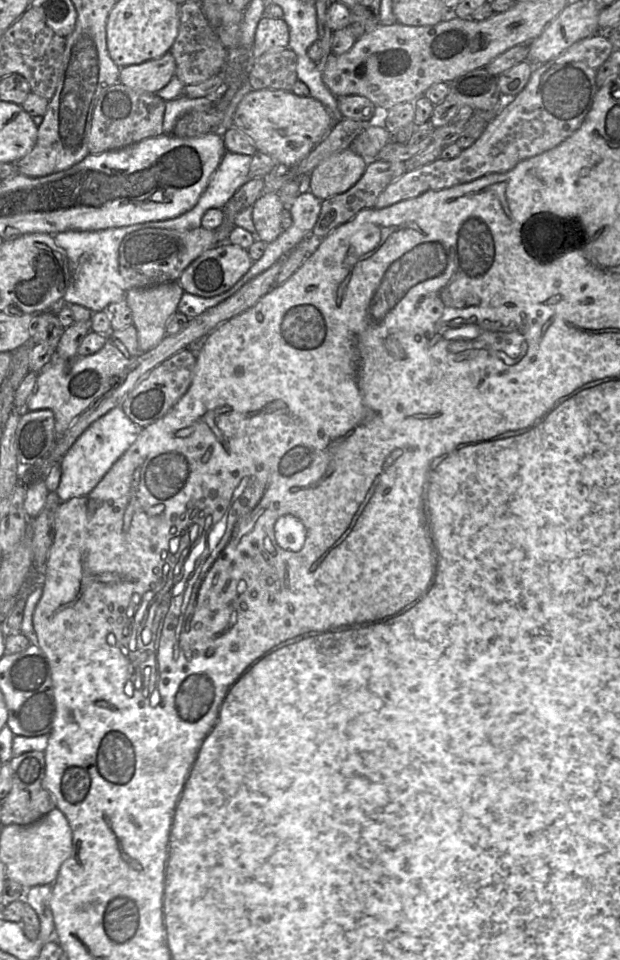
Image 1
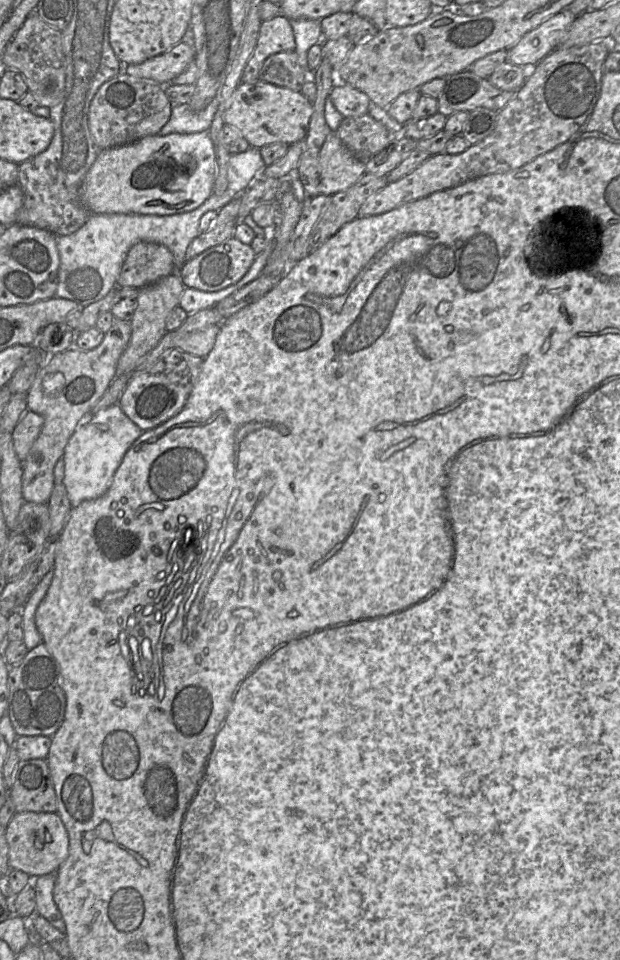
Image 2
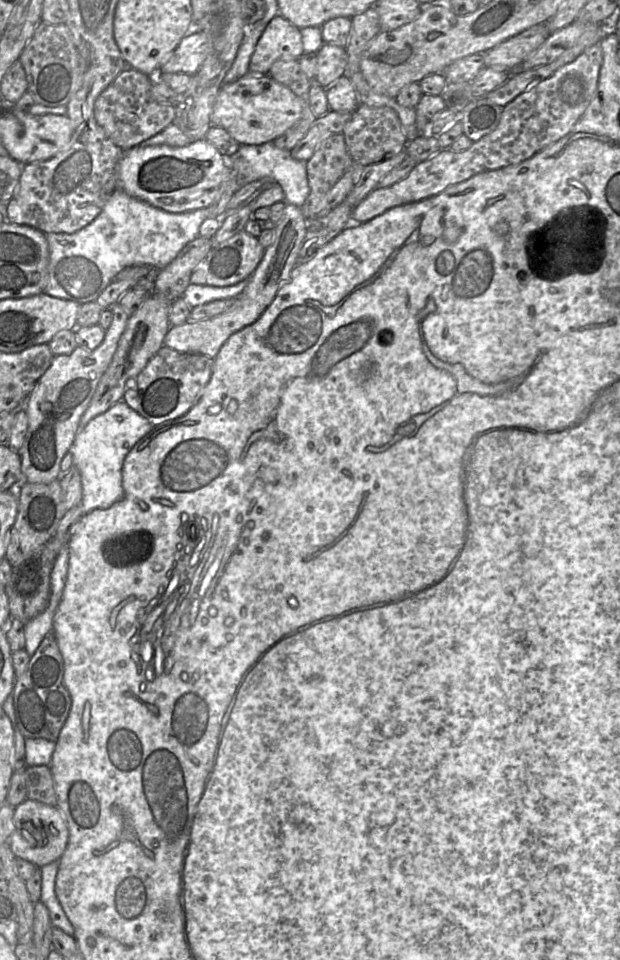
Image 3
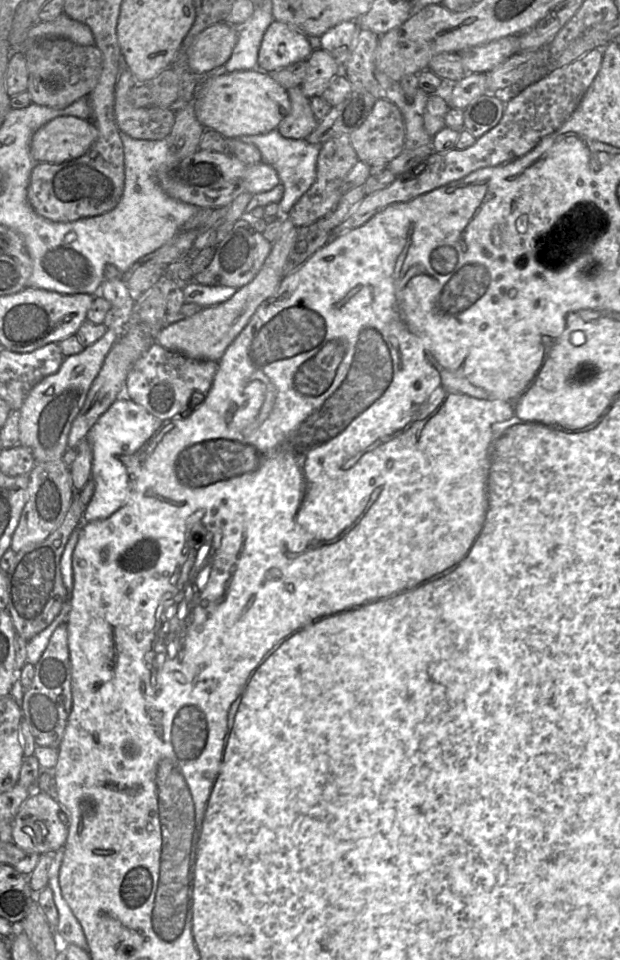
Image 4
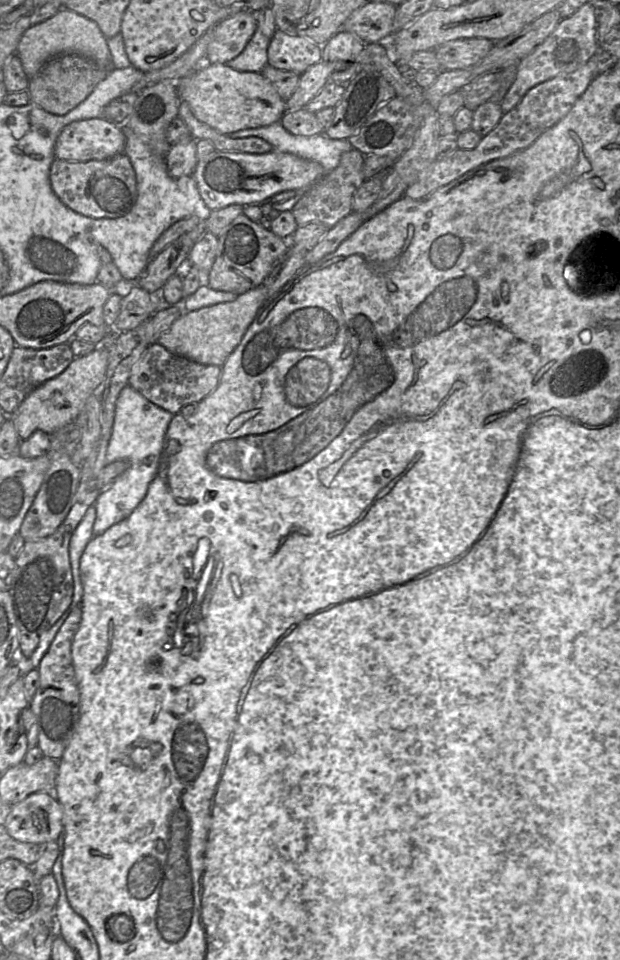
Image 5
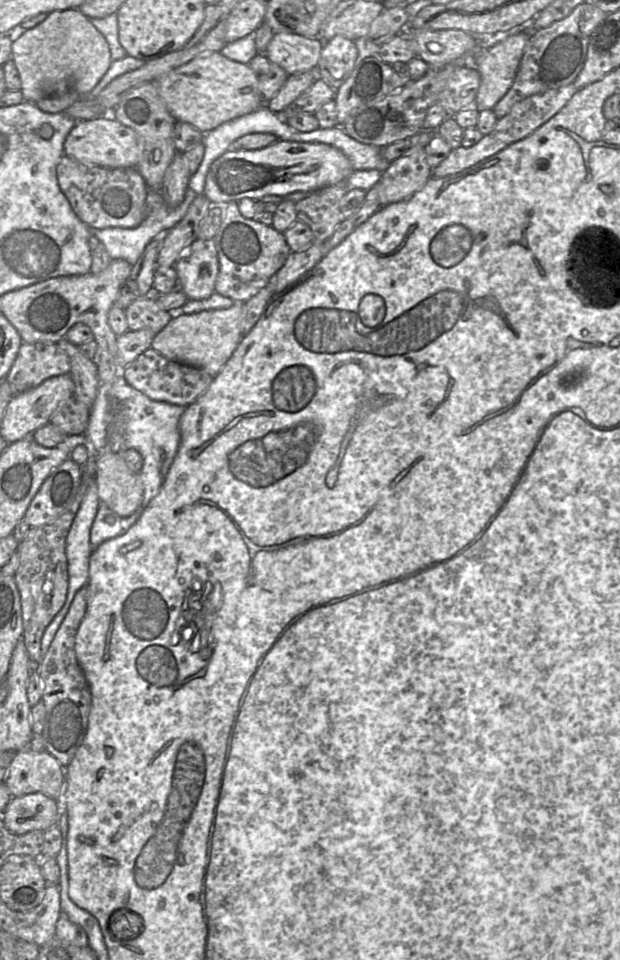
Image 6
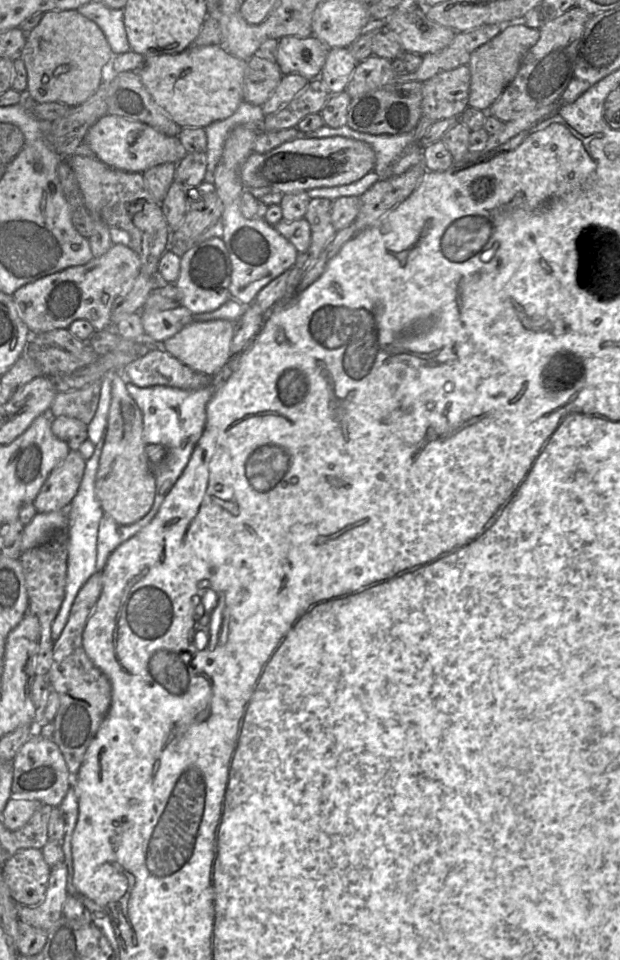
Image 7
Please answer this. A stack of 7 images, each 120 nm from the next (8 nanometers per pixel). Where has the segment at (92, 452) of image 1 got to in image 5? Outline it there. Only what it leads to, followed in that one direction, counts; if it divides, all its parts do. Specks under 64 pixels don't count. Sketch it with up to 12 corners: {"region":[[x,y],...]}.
{"region":[[131,386],[115,403],[94,537],[126,519],[156,475],[174,414]]}

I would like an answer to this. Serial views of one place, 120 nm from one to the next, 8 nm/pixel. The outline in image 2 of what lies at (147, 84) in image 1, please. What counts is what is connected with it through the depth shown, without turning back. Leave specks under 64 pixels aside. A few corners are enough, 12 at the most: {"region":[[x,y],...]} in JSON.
{"region":[[182,40],[128,75],[166,85],[195,60],[194,45]]}

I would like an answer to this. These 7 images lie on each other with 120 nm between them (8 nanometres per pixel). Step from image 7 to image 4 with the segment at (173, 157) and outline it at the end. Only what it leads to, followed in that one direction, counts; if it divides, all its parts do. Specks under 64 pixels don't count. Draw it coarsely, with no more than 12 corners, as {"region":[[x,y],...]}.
{"region":[[57,116],[33,134],[37,163],[84,155],[91,120]]}

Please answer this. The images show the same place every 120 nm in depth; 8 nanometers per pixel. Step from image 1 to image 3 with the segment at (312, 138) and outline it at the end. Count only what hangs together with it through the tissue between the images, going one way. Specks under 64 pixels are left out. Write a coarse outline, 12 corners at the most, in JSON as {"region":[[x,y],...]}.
{"region":[[267,74],[221,86],[211,124],[261,145],[299,120],[301,100]]}

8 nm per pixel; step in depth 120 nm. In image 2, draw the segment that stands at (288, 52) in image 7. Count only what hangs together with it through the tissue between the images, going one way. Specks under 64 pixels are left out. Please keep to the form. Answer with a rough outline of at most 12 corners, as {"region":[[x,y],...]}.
{"region":[[290,19],[262,21],[241,83],[256,82],[263,63],[295,47]]}

